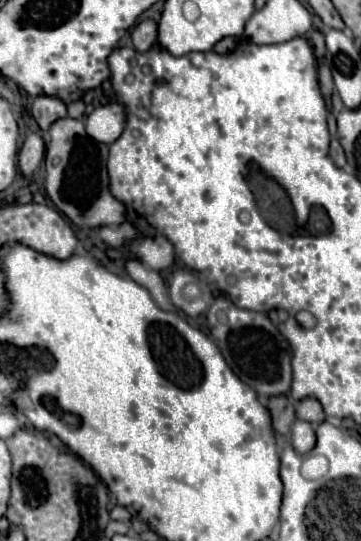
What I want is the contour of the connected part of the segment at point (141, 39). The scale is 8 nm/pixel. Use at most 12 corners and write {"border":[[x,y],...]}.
{"border":[[141,21],[131,39],[137,51],[149,51],[157,39],[155,21]]}

